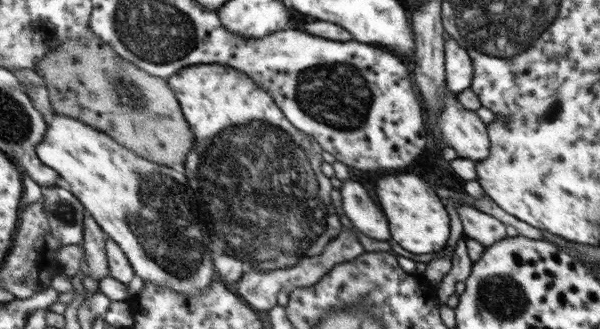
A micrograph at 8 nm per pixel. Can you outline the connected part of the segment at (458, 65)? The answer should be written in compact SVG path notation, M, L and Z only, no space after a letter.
M452 38L444 43L444 66L446 85L453 93L459 94L470 88L473 80L470 55Z

